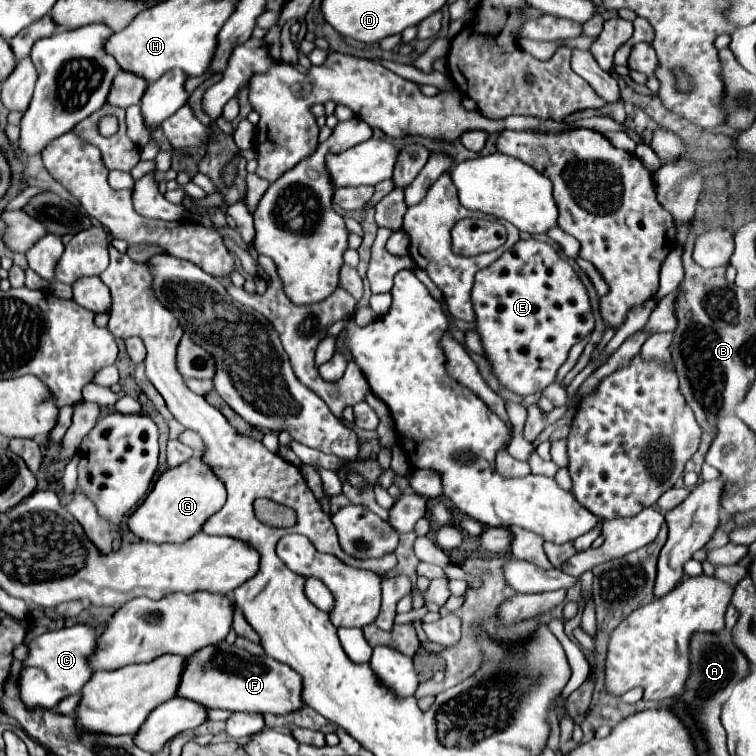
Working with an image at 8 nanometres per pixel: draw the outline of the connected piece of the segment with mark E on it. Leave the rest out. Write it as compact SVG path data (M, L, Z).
M520 239L519 243L507 249L494 263L481 269L475 275L471 299L475 309L479 311L477 329L487 357L493 365L493 373L507 389L519 395L531 395L551 385L559 367L567 361L571 347L589 337L595 329L595 315L591 311L591 301L583 281L549 243L536 239Z

